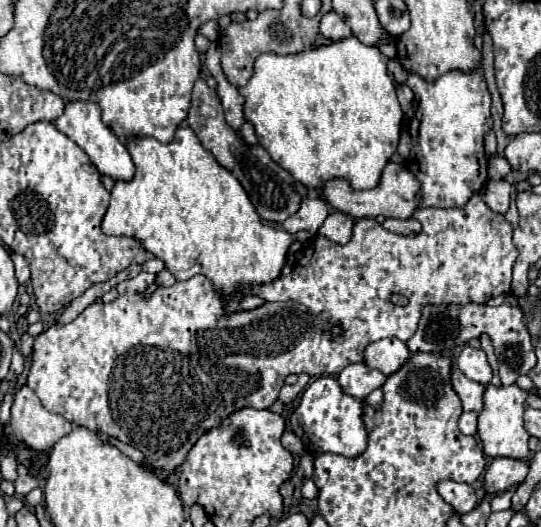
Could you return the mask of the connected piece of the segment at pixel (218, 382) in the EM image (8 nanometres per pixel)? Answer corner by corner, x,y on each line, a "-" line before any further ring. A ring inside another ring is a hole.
474,195
464,207
458,207
458,209
416,209
414,211
414,217
422,223
422,231
414,237
404,237
404,235
396,235
396,233
390,233
386,231
380,223
376,223
376,219
360,219
356,221
354,225
354,235
352,239
346,243
346,245
338,245
338,243
330,243
326,237
322,235
316,235
314,239
310,239
306,245
304,245
304,251
302,251
302,259
294,265
292,271
288,271
286,275
280,275
276,281
272,283
264,283
264,285
238,285
236,287
236,295
228,297
226,293
222,291
216,291
210,283
210,279
206,279
204,275
194,275
192,279
188,281
178,281
174,283
172,287
162,287
158,285
156,293
146,301
144,297
140,297
140,291
154,283
156,281
156,275
154,273
138,273
136,277
124,281
118,285
120,289
120,295
118,299
114,299
112,303
102,303
102,301
96,301
92,303
90,307
86,307
72,323
68,325
52,325
50,329
46,329
42,335
36,337
34,341
34,351
32,351
32,359
30,359
30,373
28,373
28,387
36,391
36,395
40,397
42,405
52,411
52,413
58,413
62,417
66,417
70,423
74,425
84,425
88,427
90,431
96,431
96,433
102,433
102,435
108,435
108,437
116,437
118,441
122,443
128,443
136,449
140,449
146,459
154,465
154,467
160,467
164,469
164,475
172,473
178,465
184,463
188,451
192,449
192,445
196,443
196,439
200,435
204,435
206,431
210,431
212,427
220,425
222,419
226,419
228,415
232,415
234,411
238,409
244,409
244,407
254,407
254,409
268,409
276,399
278,399
278,391
282,389
284,385
284,379
292,373
300,375
300,373
306,373
310,377
322,377
322,375
338,375
344,367
348,367
350,363
362,363
364,361
364,355
362,351
366,349
368,343
374,343
374,341
380,341
380,339
386,339
386,337
396,337
400,341
408,341
414,331
416,331
416,325
418,325
418,319
420,319
420,309
422,305
426,303
458,303
458,305
466,305
470,301
474,303
484,303
492,297
498,297
498,295
508,295
510,293
510,283
512,283
512,269
514,269
514,263
518,259
518,249
516,245
512,243
512,225
510,221
500,215
500,213
494,213
484,201
480,195
-
246,295
258,295
260,299
264,299
264,305
252,309
252,311
226,311
226,301
236,301
240,303
-
392,295
408,295
410,303
406,307
398,307
390,301
-
340,327
340,333
338,337
332,337
332,331

